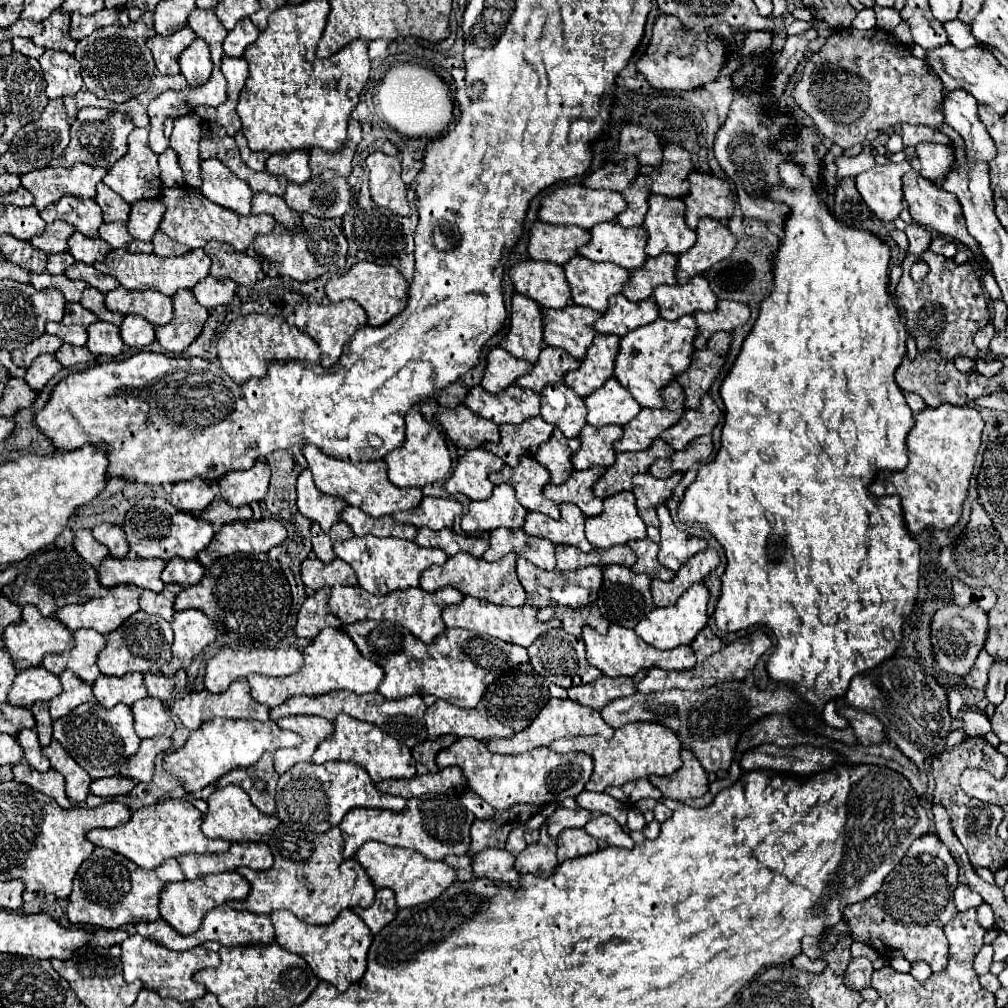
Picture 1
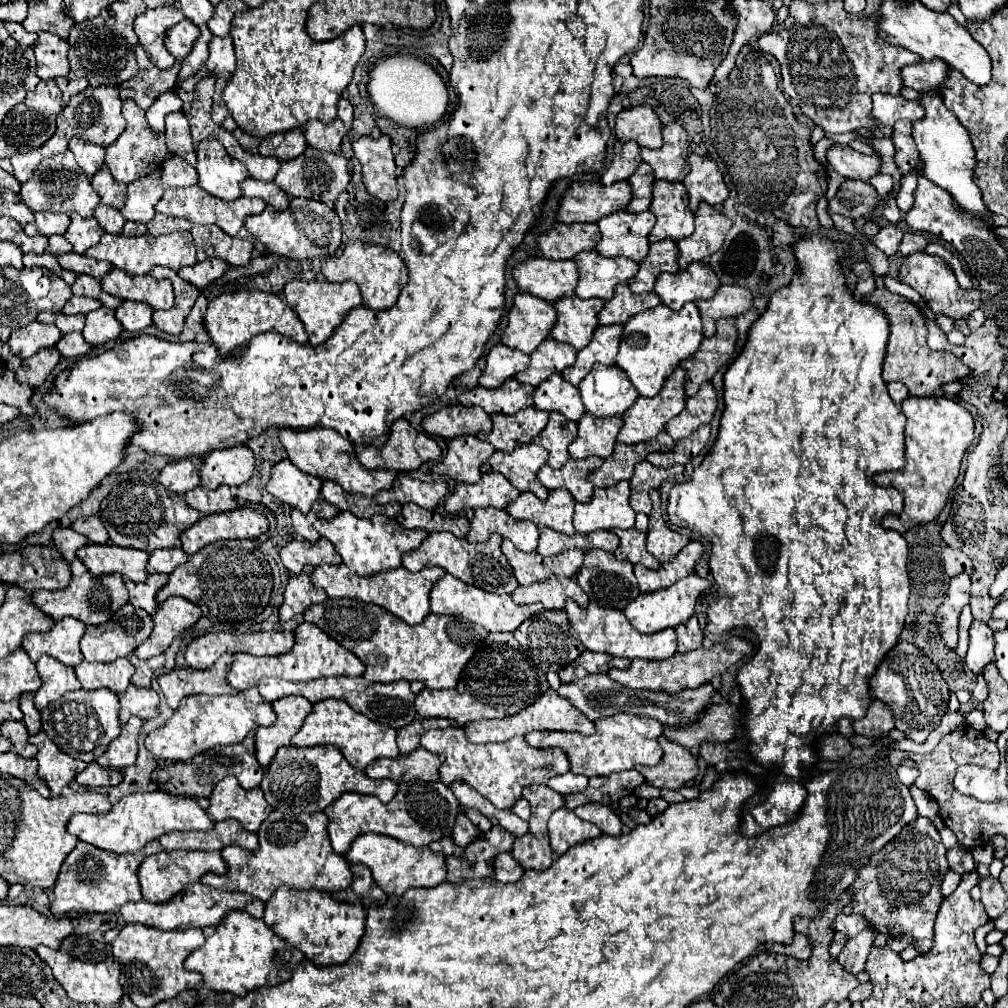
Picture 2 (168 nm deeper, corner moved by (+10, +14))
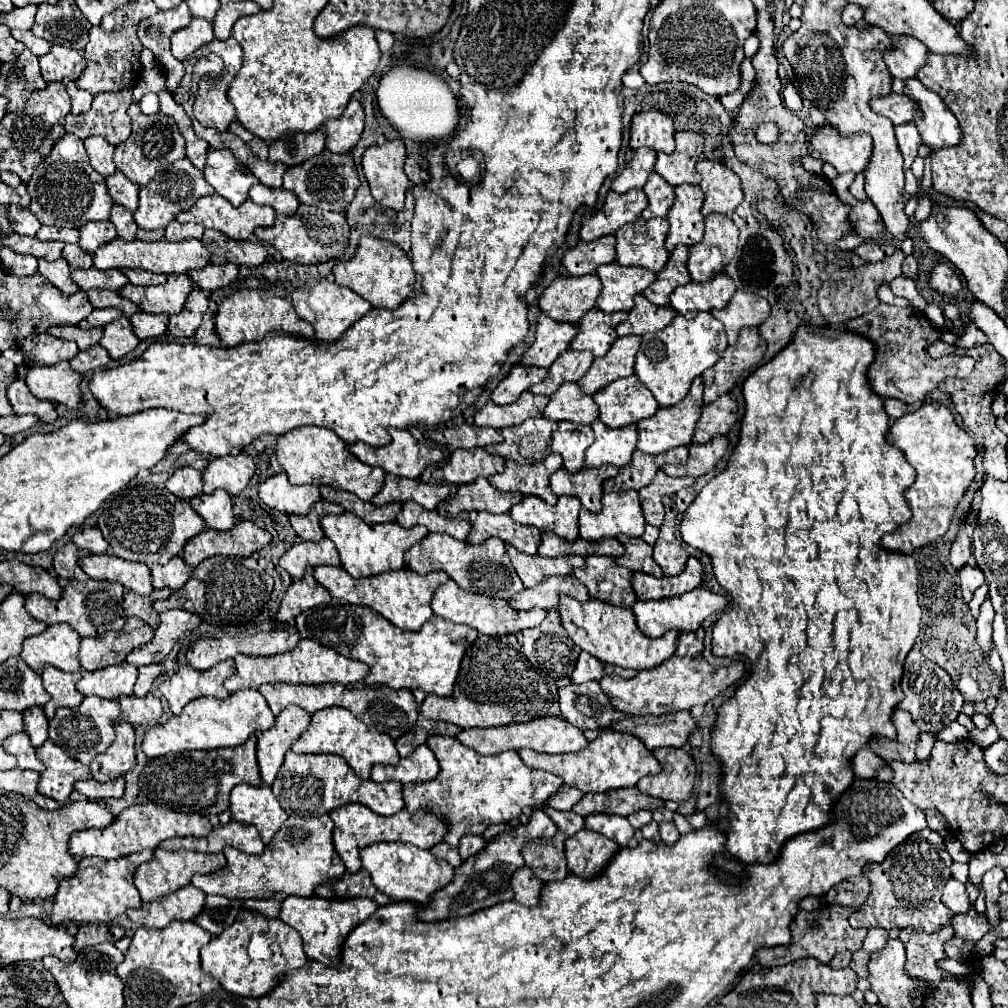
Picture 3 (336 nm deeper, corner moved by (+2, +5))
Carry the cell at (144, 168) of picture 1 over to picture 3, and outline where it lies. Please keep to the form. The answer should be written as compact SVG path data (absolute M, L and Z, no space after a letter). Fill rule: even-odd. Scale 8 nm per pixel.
M131 103L129 117L133 121L133 133L131 133L129 141L115 147L115 167L119 171L123 171L127 175L127 179L131 179L133 183L143 187L161 169L167 169L167 165L185 157L185 141L183 141L183 135L179 133L179 129L177 129L175 121L171 121L171 117L167 117L163 113L143 115L139 105ZM145 145L147 145L147 153L145 153Z

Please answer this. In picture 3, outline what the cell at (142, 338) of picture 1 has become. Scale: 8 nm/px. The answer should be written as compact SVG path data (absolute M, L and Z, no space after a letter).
M139 311L135 315L129 317L131 325L133 325L133 331L139 339L149 339L149 337L159 337L167 331L167 321L169 317L165 313L159 313L159 315L153 315L153 313L145 313L145 311Z

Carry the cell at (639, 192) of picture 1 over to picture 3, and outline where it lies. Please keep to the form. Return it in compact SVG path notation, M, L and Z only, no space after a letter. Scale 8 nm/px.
M651 173L643 191L649 199L649 205L643 211L643 219L665 217L667 211L671 209L671 205L673 205L673 199L675 199L673 187L667 181L663 181L663 177L659 173Z

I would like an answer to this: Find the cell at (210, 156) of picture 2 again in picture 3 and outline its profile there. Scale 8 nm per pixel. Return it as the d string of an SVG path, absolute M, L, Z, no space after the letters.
M211 149L203 173L205 181L215 189L215 193L227 199L231 205L241 205L247 201L251 185L259 183L255 175L239 169L239 163L229 149Z

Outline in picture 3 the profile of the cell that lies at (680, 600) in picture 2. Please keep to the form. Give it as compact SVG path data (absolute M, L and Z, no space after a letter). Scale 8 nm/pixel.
M693 589L689 593L683 593L679 597L671 597L671 599L657 599L657 601L637 601L633 605L633 613L637 619L637 627L641 629L643 635L647 637L661 637L663 633L667 633L669 629L675 631L695 631L701 627L701 623L713 615L713 613L721 613L725 611L729 605L727 597L717 595L709 589Z

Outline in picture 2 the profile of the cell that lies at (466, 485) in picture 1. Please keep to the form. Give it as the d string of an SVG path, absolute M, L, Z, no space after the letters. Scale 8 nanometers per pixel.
M459 436L449 442L447 454L433 466L433 472L449 476L457 482L473 484L481 478L481 466L493 452L495 448L477 436Z

